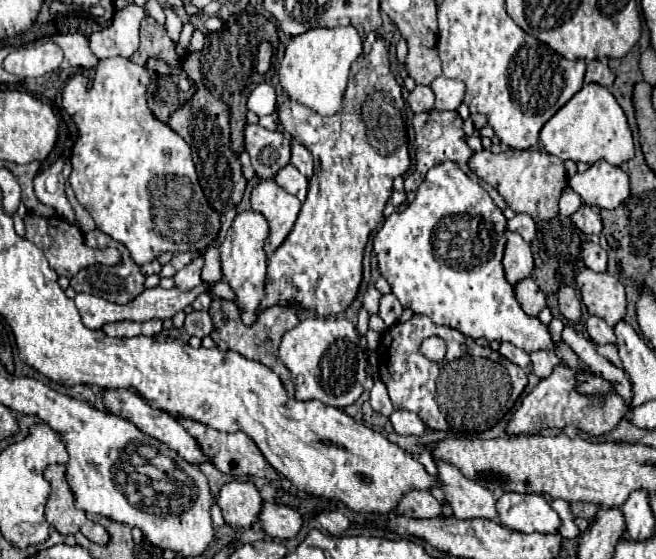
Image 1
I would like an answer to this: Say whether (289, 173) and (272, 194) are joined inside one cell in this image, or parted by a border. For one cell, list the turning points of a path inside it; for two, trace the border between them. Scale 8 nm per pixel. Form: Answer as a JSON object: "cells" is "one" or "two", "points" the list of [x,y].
{"cells":"two","points":[[275,179],[275,182],[281,188],[284,188],[287,192],[289,192],[289,194],[297,196],[297,198],[299,198],[299,200],[302,203]]}

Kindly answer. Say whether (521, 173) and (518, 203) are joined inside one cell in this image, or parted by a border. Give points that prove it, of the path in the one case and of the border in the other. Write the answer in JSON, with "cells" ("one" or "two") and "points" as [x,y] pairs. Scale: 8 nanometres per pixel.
{"cells":"one","points":[[524,190]]}

